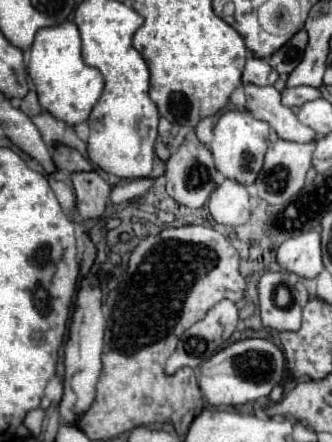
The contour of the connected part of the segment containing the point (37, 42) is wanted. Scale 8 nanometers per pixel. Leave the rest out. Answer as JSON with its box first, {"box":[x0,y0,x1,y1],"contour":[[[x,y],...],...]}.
{"box":[28,22,104,128],"contour":[[[64,22],[60,26],[38,30],[38,36],[34,38],[30,54],[32,56],[30,56],[28,70],[34,80],[42,110],[46,110],[56,120],[64,122],[70,128],[86,122],[104,90],[104,78],[96,68],[86,66],[82,62],[80,34],[76,24]]]}

